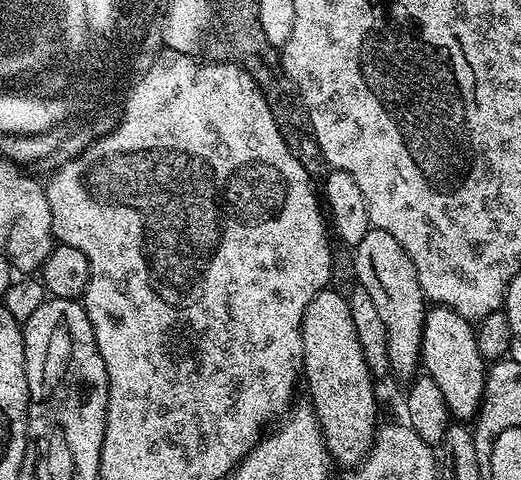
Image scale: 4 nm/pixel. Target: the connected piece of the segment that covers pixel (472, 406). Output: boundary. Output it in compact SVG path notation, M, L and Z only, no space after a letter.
M444 307L430 308L425 315L420 364L428 377L439 383L439 391L443 391L443 399L447 399L447 407L454 418L476 418L485 398L487 362L479 355L474 322Z

